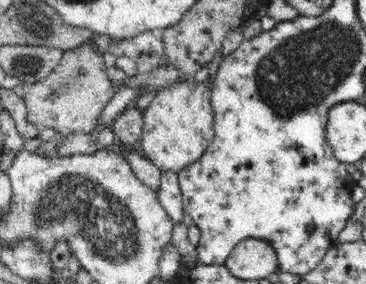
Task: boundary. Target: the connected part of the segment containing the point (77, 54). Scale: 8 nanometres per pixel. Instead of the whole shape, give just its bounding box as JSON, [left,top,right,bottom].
[24,40,116,135]

